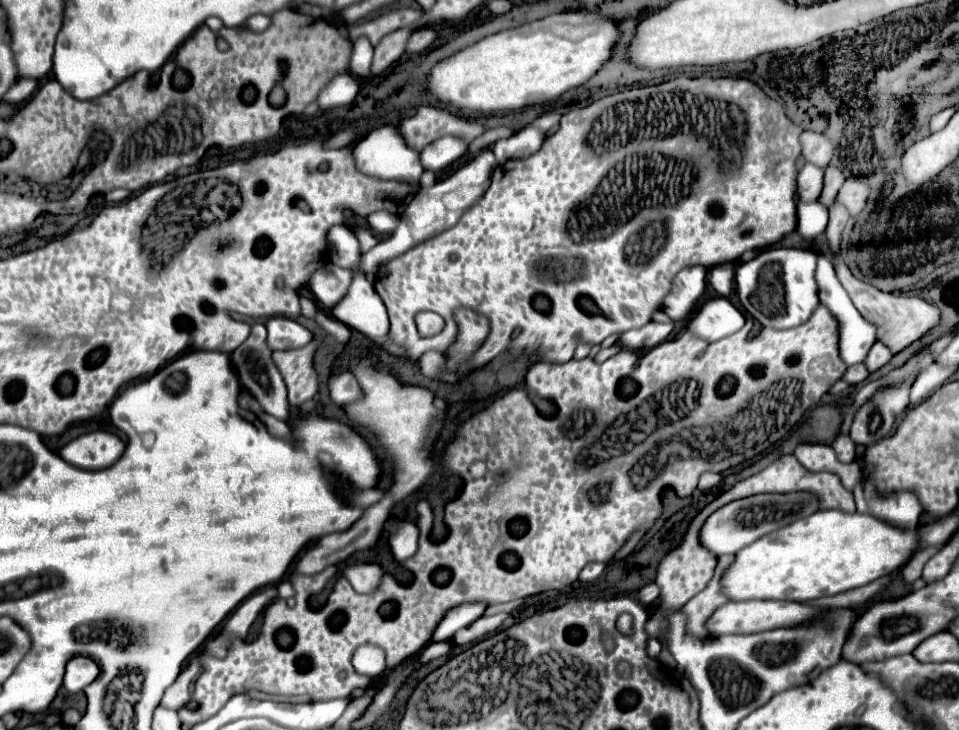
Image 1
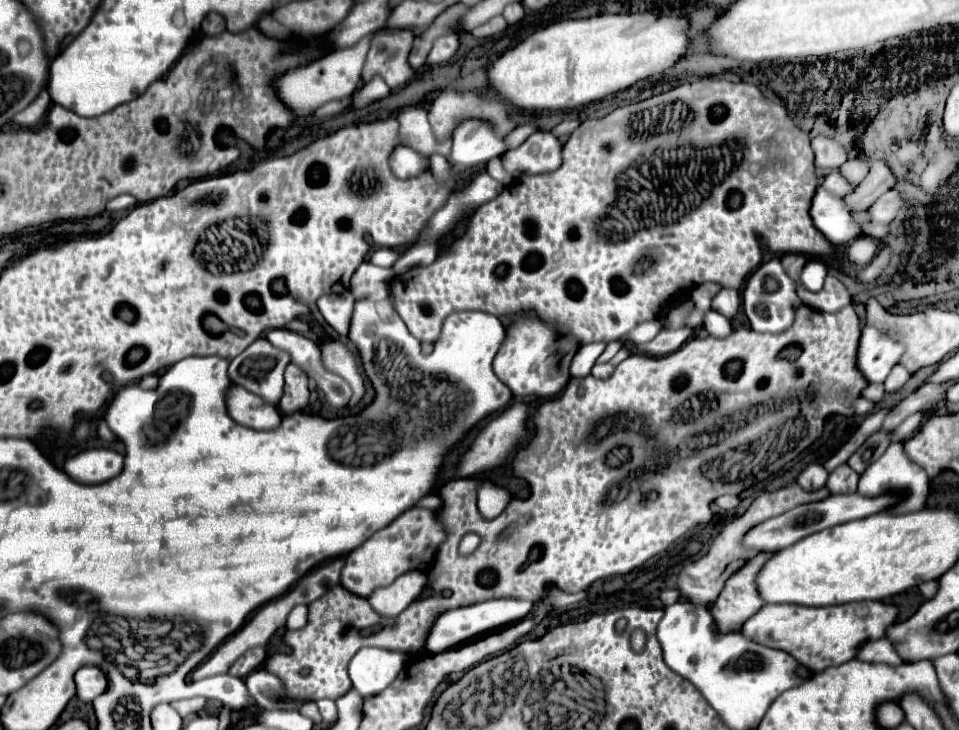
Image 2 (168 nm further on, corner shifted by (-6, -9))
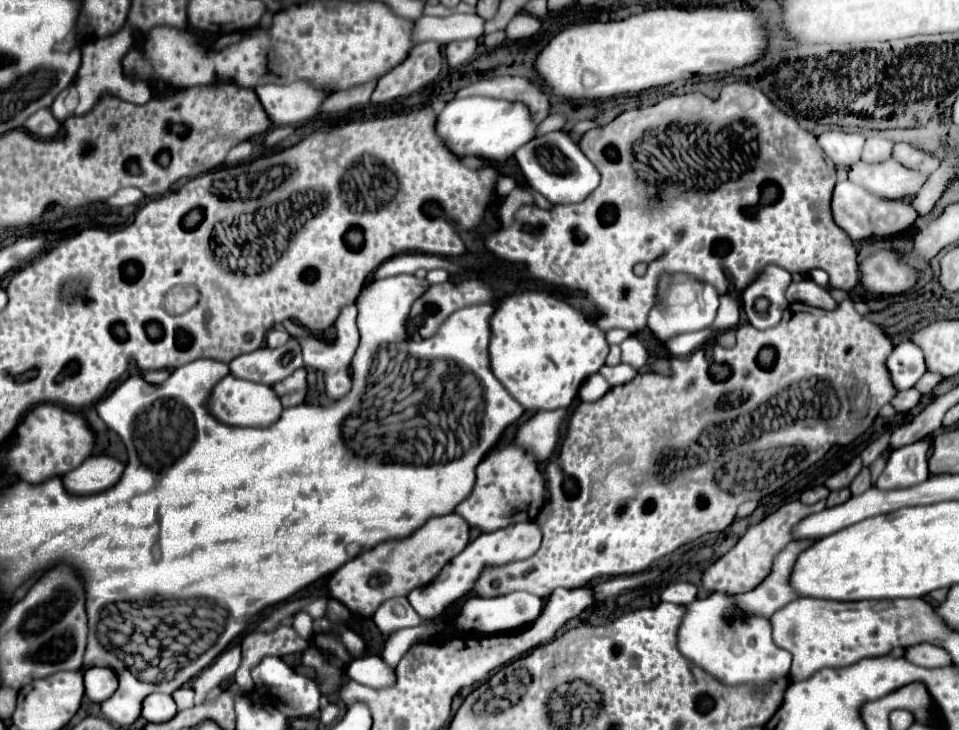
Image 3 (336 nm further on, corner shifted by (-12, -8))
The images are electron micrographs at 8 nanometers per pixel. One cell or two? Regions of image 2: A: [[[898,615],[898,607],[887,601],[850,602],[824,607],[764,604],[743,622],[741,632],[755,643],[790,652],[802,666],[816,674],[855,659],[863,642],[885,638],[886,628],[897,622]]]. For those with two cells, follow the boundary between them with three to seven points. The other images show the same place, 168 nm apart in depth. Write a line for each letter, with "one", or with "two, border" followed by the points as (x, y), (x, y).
A: one

